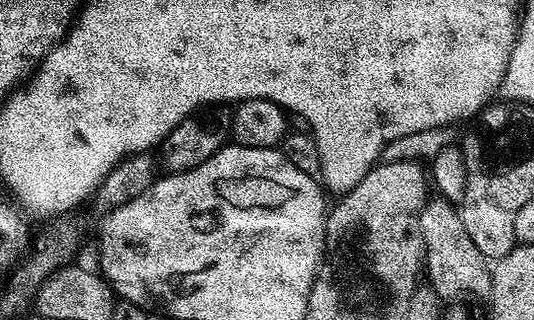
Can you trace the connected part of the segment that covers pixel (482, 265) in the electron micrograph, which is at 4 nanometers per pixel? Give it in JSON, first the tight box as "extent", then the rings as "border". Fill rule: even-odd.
{"extent":[420,198,492,300],"border":[[[436,198],[429,201],[420,217],[424,240],[424,260],[427,285],[442,300],[448,298],[480,298],[491,295],[492,266],[489,259],[478,252],[474,240],[466,233],[459,211],[453,203]]]}

